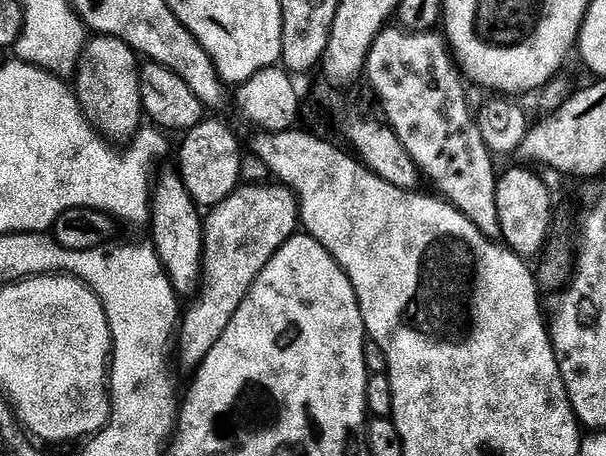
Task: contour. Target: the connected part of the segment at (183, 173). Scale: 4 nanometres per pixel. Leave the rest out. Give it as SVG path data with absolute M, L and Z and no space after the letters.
M206 119L202 130L190 130L184 133L181 153L177 156L179 175L185 183L187 194L196 202L198 209L211 210L219 202L223 202L242 183L241 161L243 151L237 136L221 120Z

